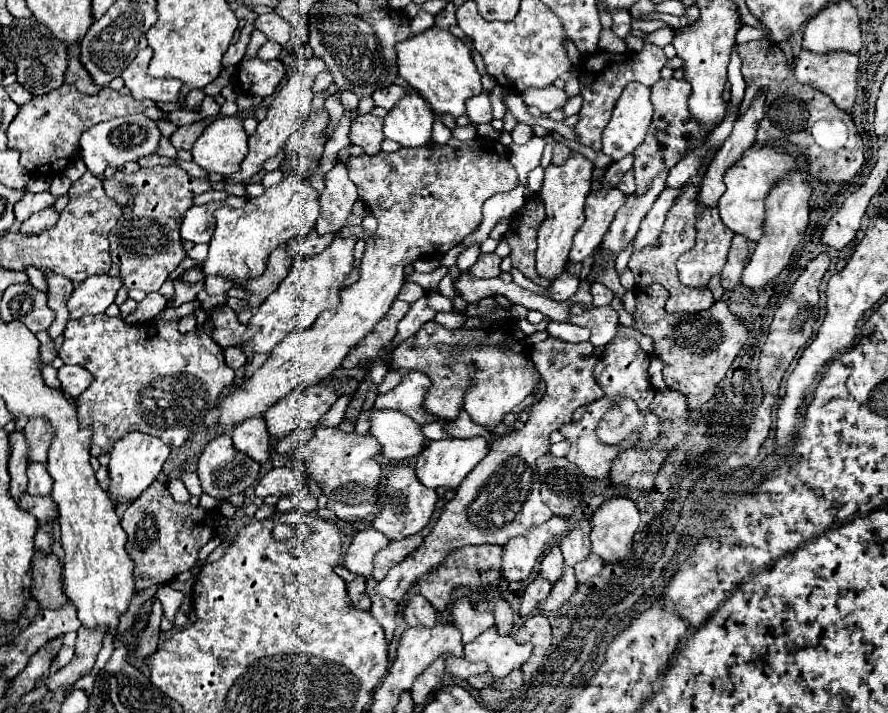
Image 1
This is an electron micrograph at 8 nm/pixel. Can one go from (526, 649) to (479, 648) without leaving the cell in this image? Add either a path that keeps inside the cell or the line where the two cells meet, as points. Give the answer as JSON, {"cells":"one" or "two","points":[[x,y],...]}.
{"cells":"one","points":[[513,649]]}

